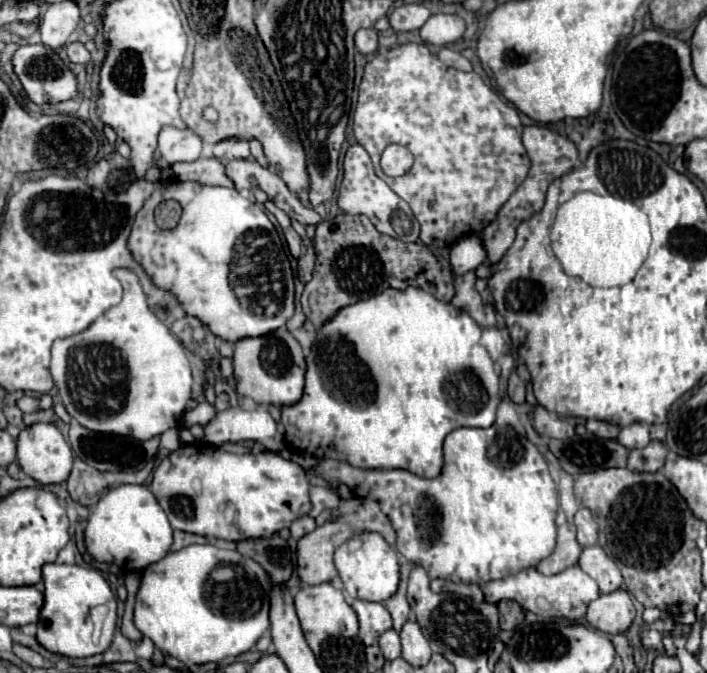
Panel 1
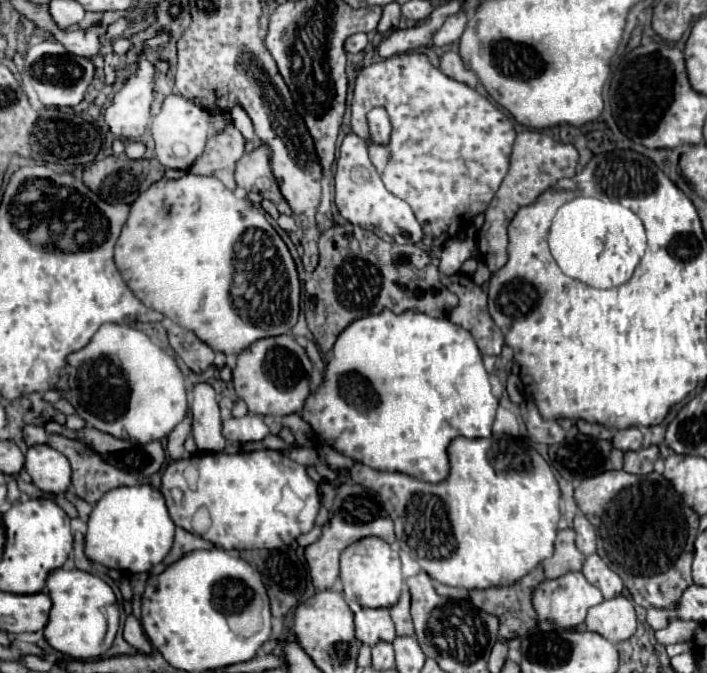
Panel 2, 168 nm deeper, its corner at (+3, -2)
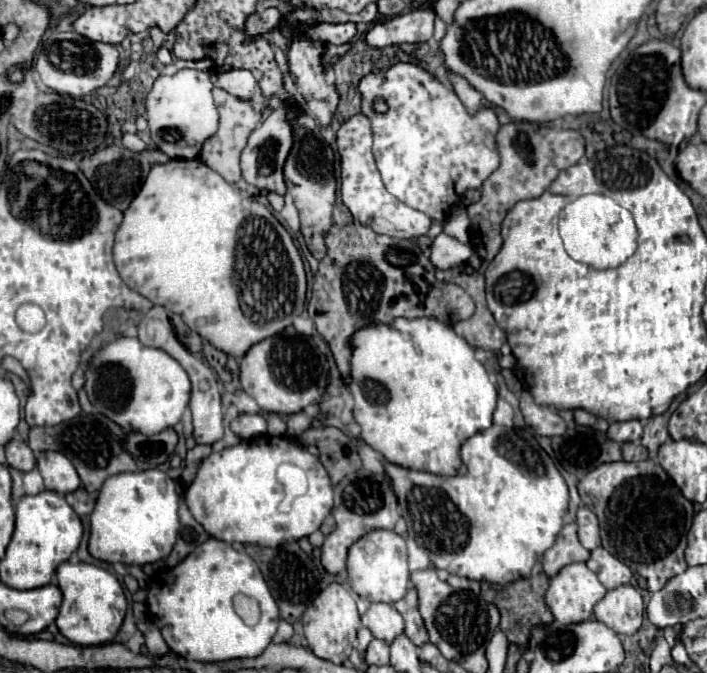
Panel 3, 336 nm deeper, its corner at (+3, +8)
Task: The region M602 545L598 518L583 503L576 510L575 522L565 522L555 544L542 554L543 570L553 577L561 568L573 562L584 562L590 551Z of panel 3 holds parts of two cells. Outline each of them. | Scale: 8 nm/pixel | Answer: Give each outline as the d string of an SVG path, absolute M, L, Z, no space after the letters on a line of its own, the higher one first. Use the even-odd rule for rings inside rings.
M583 503L576 510L575 522L578 527L579 542L583 547L592 551L602 545L598 518Z
M565 522L558 532L555 544L542 554L543 570L547 576L553 577L561 568L573 562L584 562L590 558L590 550L587 550L578 538L576 522Z

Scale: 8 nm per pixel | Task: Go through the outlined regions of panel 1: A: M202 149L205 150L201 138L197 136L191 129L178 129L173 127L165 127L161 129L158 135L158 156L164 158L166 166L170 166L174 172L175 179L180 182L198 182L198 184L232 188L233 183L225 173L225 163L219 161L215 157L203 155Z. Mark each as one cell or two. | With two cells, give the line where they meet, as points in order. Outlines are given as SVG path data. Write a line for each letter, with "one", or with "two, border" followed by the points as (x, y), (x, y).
A: two, border (202, 155), (193, 161), (177, 162), (170, 166)

